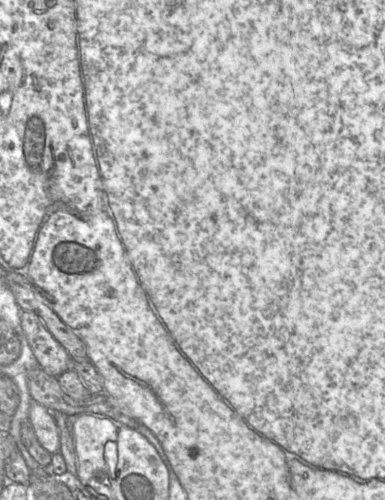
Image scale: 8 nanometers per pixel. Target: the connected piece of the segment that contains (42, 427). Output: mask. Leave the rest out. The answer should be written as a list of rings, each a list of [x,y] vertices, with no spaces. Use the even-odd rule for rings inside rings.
[[[33,400],[30,406],[29,420],[41,446],[50,454],[60,452],[60,431],[52,412]]]

